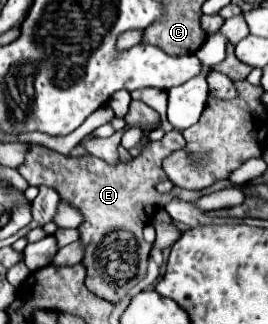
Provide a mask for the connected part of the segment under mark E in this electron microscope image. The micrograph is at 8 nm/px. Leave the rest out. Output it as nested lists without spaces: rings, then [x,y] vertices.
[[[168,133],[160,141],[150,141],[144,147],[144,151],[130,163],[118,163],[118,165],[108,165],[106,161],[100,161],[92,155],[66,157],[52,149],[34,145],[26,153],[26,161],[18,167],[18,173],[24,175],[30,185],[36,187],[48,185],[56,189],[64,203],[76,207],[82,213],[84,221],[78,227],[78,231],[80,231],[80,241],[86,247],[86,257],[82,261],[88,269],[86,287],[98,297],[116,303],[128,293],[132,285],[144,279],[146,261],[152,245],[144,241],[142,229],[144,223],[150,223],[156,209],[164,207],[164,203],[168,203],[172,197],[180,197],[182,201],[196,201],[214,191],[238,186],[226,179],[202,191],[174,189],[170,195],[158,193],[156,185],[166,179],[166,173],[162,171],[164,157],[182,149],[184,145],[186,143],[180,133]]]

